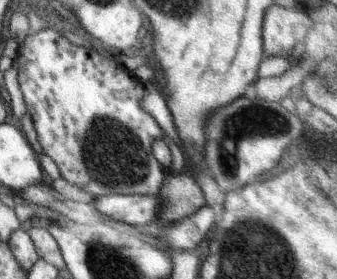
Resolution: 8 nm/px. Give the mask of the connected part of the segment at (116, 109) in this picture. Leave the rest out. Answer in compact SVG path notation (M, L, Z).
M52 27L46 28L46 30L40 30L36 34L31 32L26 40L24 40L24 43L20 46L18 57L20 67L18 83L26 104L27 112L30 114L32 121L34 122L37 139L43 153L48 155L56 165L58 165L58 170L61 171L61 178L68 180L70 184L74 184L75 186L90 188L88 192L90 192L90 194L95 198L107 194L158 194L164 176L162 176L160 164L156 162L156 158L154 158L152 152L150 152L150 144L152 144L156 138L162 138L162 130L160 130L157 120L154 119L148 111L145 111L144 107L142 107L142 102L144 101L146 94L146 88L143 82L140 82L138 78L135 78L130 70L126 70L124 66L118 64L113 57L108 59L108 57L100 55L94 48L76 46L65 38L64 35L62 36L58 30L55 30Z

